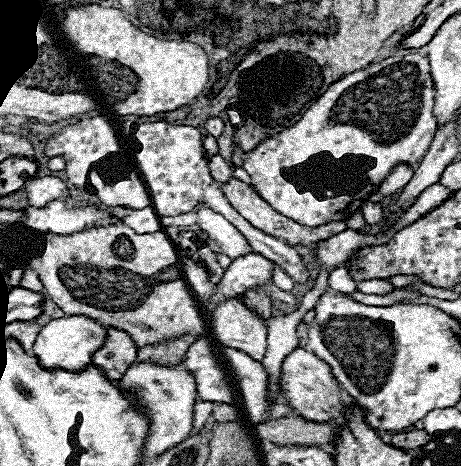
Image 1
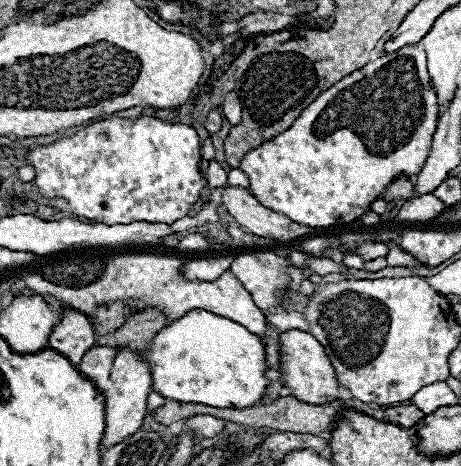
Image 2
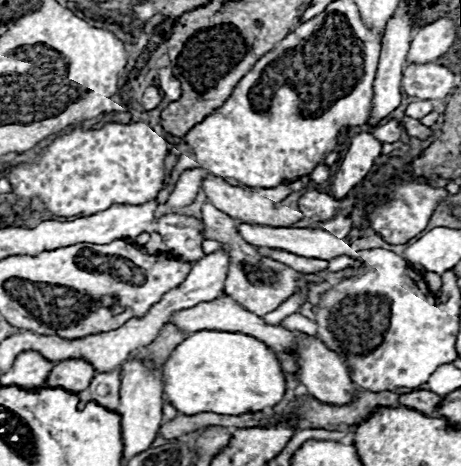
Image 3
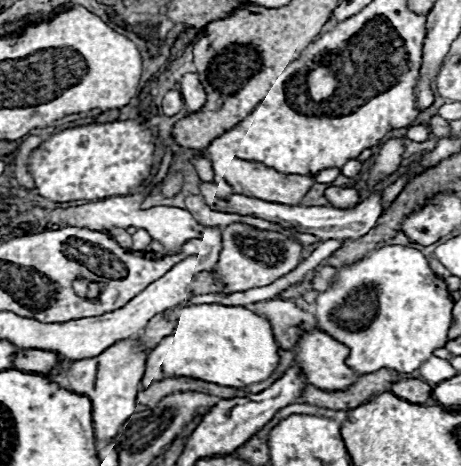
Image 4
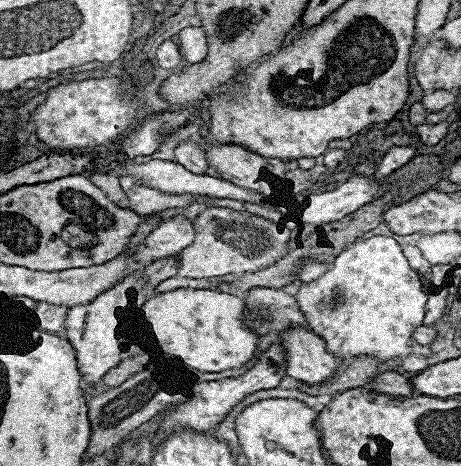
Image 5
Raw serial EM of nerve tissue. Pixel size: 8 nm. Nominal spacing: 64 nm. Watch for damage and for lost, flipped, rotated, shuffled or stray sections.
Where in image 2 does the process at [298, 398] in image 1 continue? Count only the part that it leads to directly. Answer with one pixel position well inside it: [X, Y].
[305, 367]

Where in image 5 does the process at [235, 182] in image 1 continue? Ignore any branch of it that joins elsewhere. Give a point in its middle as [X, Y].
[237, 165]

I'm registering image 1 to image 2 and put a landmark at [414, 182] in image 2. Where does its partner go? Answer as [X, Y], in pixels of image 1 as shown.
[415, 174]

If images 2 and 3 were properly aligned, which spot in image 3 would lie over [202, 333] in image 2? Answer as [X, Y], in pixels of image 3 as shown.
[206, 347]

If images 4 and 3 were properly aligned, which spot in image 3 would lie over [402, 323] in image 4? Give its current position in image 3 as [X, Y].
[410, 338]

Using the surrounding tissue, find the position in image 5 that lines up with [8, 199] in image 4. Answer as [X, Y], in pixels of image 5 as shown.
[3, 147]

